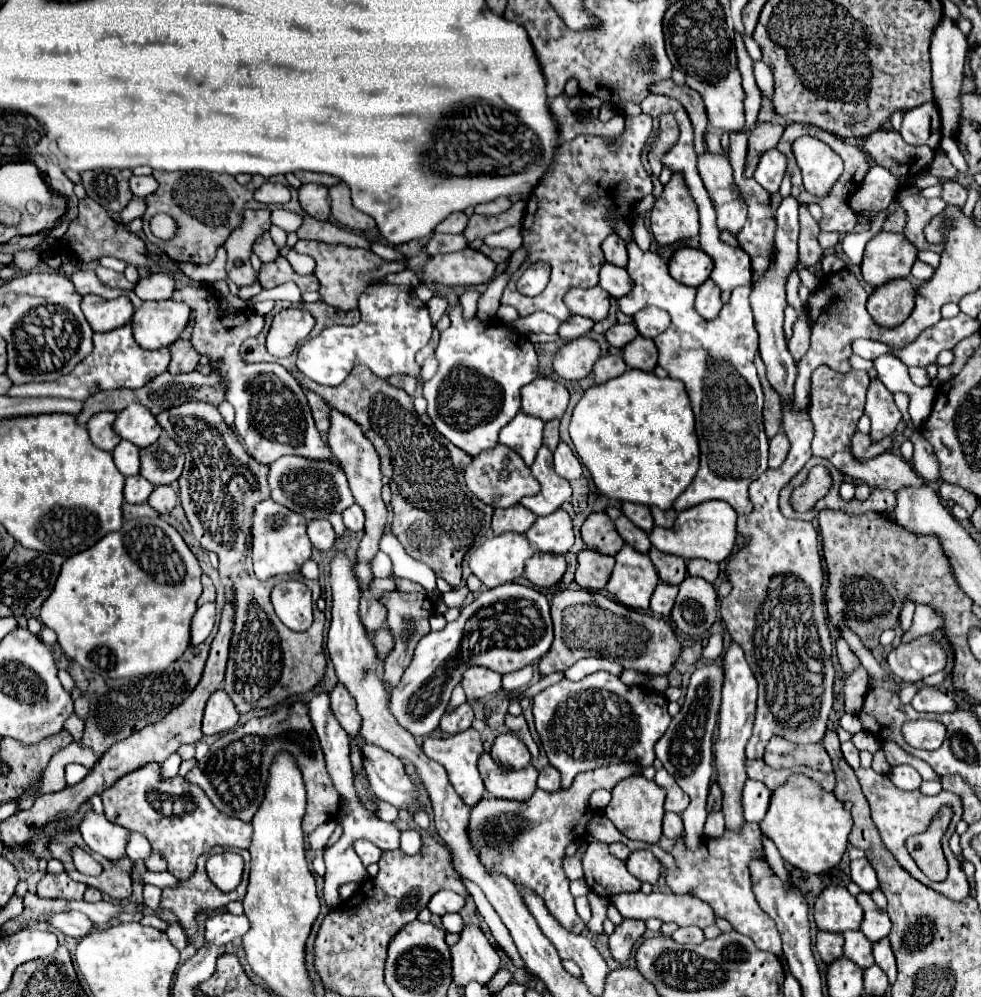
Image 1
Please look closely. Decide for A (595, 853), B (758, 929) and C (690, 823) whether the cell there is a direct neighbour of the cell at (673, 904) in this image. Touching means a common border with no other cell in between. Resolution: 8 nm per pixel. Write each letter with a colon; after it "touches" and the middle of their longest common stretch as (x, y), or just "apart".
A: touches (624, 892)
B: touches (698, 898)
C: apart

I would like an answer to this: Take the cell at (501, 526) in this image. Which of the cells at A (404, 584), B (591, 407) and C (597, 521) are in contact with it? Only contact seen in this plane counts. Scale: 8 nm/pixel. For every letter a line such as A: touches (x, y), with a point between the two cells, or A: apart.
A: apart
B: apart
C: apart

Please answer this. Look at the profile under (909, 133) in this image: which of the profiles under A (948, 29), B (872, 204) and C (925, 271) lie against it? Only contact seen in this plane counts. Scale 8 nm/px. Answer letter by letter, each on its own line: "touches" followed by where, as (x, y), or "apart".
A: touches (939, 116)
B: apart
C: apart

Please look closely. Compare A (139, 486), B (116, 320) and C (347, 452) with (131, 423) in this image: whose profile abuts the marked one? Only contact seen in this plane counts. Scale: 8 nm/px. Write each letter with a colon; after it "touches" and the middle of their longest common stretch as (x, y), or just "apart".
A: apart
B: apart
C: apart

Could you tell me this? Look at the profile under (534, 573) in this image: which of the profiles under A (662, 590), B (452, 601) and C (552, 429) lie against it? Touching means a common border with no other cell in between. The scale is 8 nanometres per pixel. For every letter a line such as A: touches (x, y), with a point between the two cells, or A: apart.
A: apart
B: apart
C: apart

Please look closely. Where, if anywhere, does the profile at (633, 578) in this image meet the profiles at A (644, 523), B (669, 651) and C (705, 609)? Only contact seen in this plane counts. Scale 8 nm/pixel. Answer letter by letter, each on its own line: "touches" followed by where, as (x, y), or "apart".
A: apart
B: touches (630, 607)
C: apart

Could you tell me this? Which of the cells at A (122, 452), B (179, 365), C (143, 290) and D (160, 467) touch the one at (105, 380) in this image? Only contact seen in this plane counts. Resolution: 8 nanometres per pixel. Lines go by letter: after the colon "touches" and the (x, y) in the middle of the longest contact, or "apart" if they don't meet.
A: apart
B: touches (169, 359)
C: apart
D: apart

